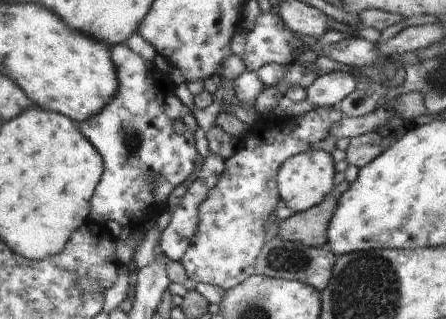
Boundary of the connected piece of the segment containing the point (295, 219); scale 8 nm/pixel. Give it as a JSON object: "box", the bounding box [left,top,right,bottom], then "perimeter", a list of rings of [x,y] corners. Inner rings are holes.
{"box":[276,190,338,247],"perimeter":[[[334,190],[312,208],[296,212],[280,222],[276,236],[304,246],[326,247],[328,224],[338,206],[338,193]]]}

